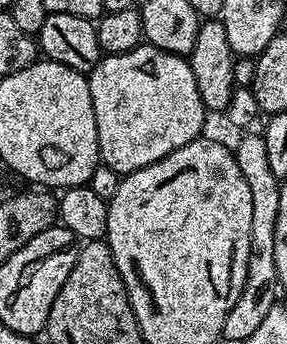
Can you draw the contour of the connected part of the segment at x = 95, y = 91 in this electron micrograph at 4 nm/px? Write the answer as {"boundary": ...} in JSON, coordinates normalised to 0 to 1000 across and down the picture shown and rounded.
{"boundary":[[[488,131],[418,160],[362,160],[310,212],[310,270],[324,282],[324,340],[338,340],[355,483],[394,491],[422,515],[505,491],[505,480],[533,480],[561,456],[697,401],[711,390],[707,355],[728,343],[662,180],[634,160],[575,154],[523,131]]]}

